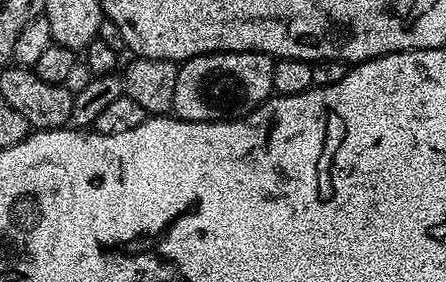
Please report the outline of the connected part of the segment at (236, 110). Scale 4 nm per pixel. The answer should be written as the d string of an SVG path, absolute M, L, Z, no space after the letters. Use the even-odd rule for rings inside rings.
M208 52L205 56L196 56L190 60L184 61L178 67L177 77L175 78L175 90L171 97L171 112L179 120L190 120L191 122L215 122L216 120L240 120L243 116L248 116L250 112L259 107L264 100L274 95L273 90L273 66L274 57L263 54L262 52Z

